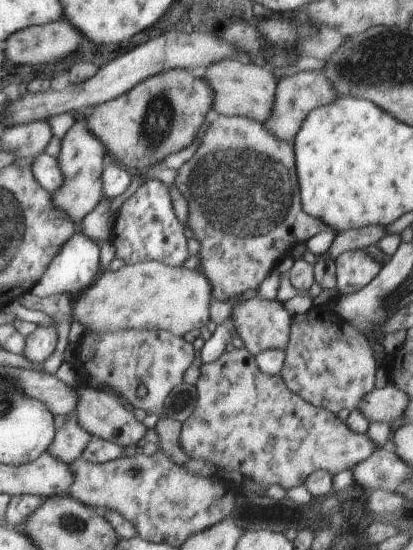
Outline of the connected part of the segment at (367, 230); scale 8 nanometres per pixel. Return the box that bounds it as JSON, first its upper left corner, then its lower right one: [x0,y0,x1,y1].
[328,226,387,258]

